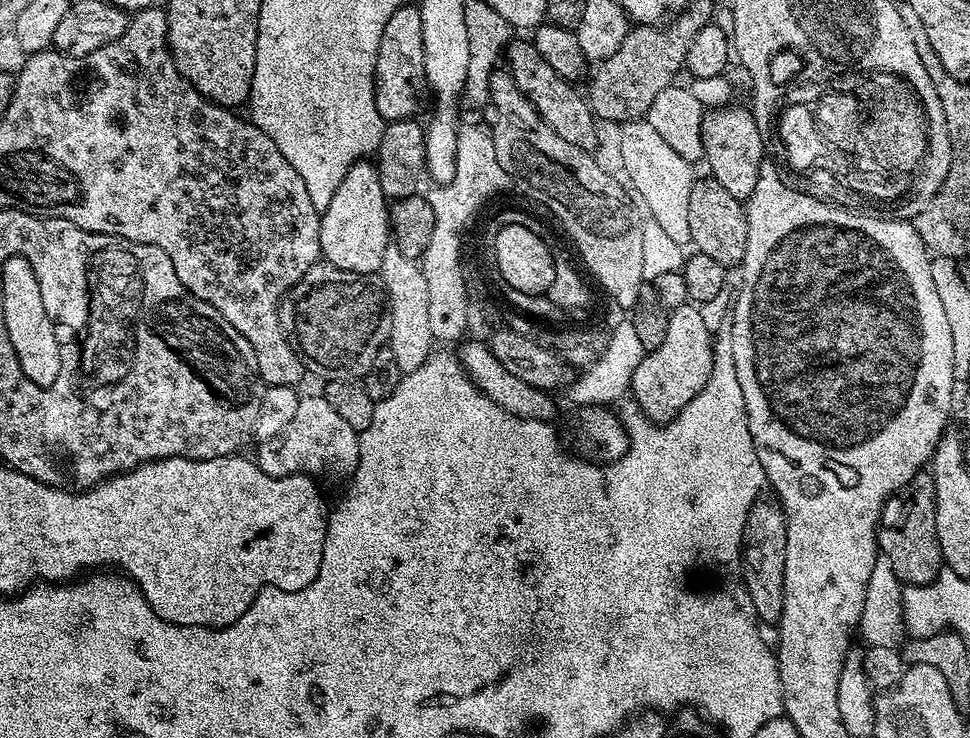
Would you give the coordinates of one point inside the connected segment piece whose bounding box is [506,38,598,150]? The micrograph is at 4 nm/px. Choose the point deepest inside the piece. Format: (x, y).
(568, 114)

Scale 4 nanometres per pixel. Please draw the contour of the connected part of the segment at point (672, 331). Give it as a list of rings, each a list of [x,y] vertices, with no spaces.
[[[689,302],[671,309],[662,346],[645,354],[634,370],[630,392],[632,396],[636,395],[639,411],[653,422],[673,420],[676,413],[688,405],[690,398],[702,391],[710,378],[713,339],[714,334],[706,330],[697,305]]]

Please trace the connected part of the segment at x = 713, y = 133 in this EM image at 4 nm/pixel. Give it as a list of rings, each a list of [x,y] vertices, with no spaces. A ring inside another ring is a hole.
[[[734,105],[715,109],[705,115],[703,122],[703,157],[705,162],[708,162],[711,177],[721,182],[722,186],[725,186],[730,194],[742,202],[753,192],[754,186],[758,182],[758,170],[761,169],[761,162],[766,156],[766,152],[764,152],[765,137],[758,130],[757,122],[753,118],[751,111],[747,107],[738,108]]]

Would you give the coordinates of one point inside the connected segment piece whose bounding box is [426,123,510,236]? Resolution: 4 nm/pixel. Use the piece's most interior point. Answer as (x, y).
(478, 175)

